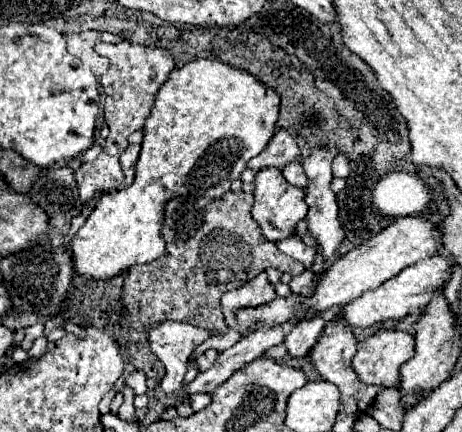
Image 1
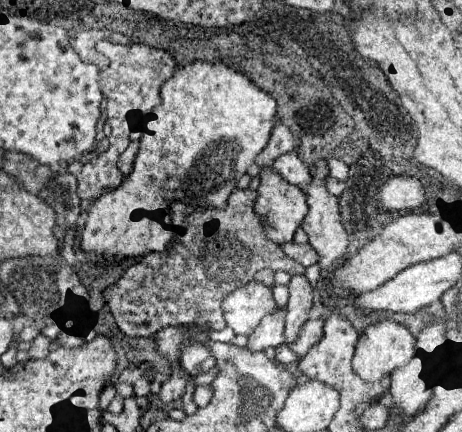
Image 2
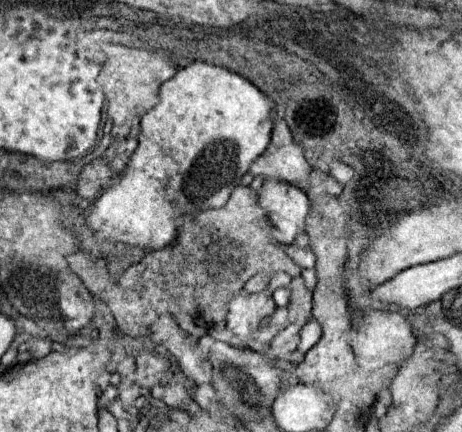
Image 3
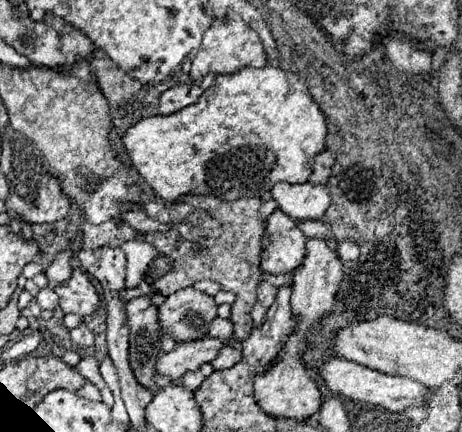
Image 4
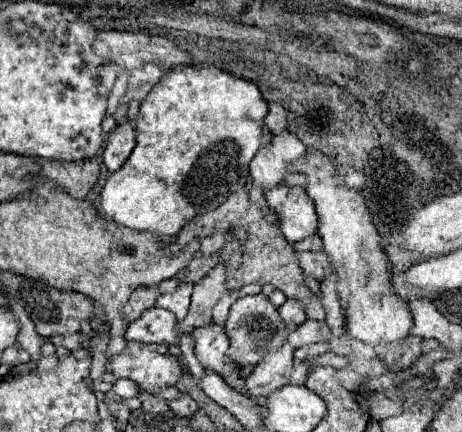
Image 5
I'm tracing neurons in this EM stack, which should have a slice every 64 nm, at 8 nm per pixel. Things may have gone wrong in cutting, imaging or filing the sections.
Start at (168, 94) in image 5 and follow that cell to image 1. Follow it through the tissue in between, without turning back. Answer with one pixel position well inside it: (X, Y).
(209, 119)

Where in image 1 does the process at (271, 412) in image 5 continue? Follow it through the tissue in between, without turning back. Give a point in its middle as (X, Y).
(312, 410)

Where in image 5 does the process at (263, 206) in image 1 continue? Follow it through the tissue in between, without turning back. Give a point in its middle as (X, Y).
(299, 219)

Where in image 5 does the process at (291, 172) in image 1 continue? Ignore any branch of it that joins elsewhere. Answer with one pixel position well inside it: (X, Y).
(267, 169)

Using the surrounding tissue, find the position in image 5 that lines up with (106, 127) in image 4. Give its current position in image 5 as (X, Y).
(78, 215)

